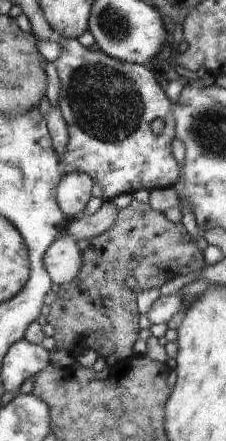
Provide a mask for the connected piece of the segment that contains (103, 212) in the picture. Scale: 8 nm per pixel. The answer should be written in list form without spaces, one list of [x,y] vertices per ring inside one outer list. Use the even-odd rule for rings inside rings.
[[[103,201],[102,206],[93,215],[69,219],[69,226],[64,234],[71,234],[77,240],[91,240],[115,224],[118,212],[119,209],[113,201]]]

